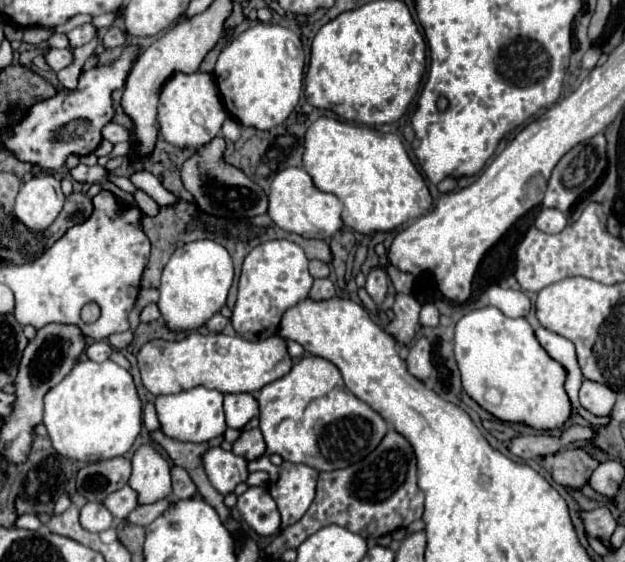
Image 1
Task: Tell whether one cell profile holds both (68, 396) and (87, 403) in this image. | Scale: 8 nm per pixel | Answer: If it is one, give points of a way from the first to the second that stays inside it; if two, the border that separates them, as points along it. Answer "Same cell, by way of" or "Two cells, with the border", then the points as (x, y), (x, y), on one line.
Same cell, by way of (82, 405)

